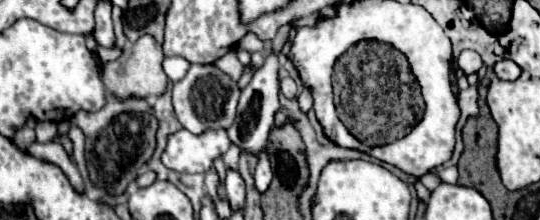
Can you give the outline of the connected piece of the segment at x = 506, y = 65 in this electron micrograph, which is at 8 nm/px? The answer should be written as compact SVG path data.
M499 60L493 70L501 80L517 80L521 76L521 68L513 60Z

